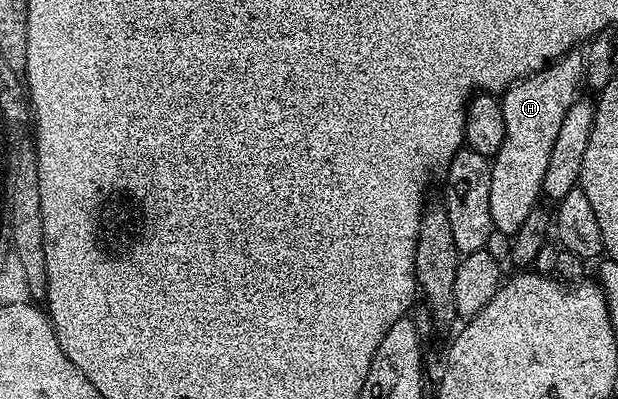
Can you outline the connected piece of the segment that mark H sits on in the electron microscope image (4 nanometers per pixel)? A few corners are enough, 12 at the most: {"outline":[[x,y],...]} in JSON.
{"outline":[[559,56],[502,93],[490,218],[514,234],[541,199],[554,138],[585,83]]}

